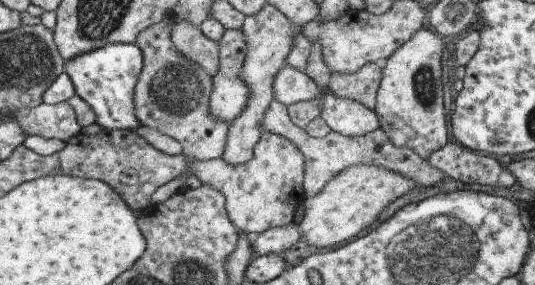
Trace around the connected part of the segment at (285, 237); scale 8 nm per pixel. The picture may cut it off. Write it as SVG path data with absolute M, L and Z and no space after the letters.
M292 222L286 226L269 228L261 232L253 242L251 248L256 256L265 254L279 254L284 250L292 248L301 241L301 234L296 223Z

